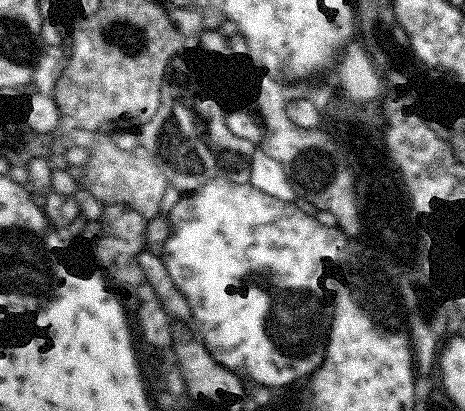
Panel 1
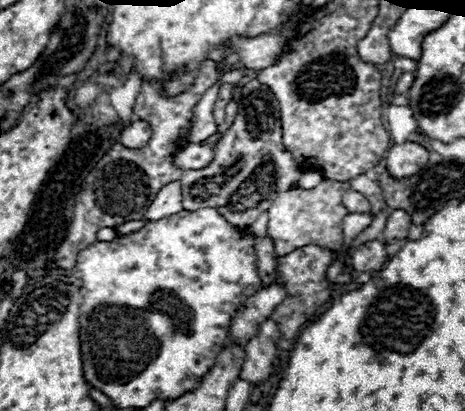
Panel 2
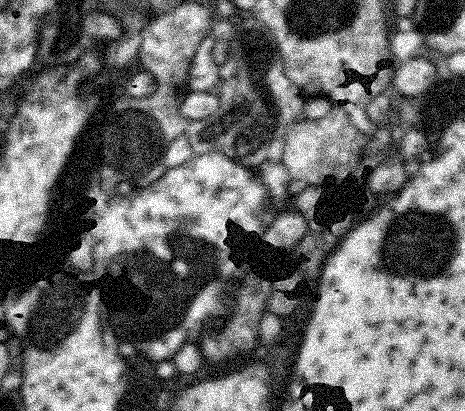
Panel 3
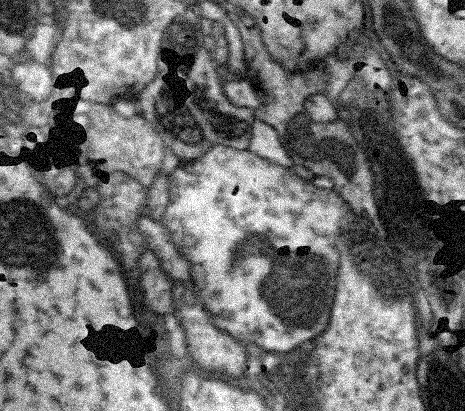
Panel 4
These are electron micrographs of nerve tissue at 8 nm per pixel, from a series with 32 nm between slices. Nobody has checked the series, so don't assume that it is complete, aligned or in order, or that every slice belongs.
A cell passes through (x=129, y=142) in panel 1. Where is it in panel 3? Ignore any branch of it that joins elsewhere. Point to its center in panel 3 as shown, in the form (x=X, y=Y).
(x=317, y=108)

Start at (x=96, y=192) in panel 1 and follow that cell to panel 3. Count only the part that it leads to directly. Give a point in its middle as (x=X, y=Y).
(x=315, y=151)

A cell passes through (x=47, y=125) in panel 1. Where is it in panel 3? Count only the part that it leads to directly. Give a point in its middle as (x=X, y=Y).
(x=412, y=80)

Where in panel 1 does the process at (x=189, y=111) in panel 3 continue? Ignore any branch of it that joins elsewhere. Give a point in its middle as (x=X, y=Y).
(x=240, y=125)

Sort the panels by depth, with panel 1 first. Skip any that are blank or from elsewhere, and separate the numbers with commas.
1, 4, 2, 3

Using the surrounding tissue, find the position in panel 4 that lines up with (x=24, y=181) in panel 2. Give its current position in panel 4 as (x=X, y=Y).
(x=427, y=165)

